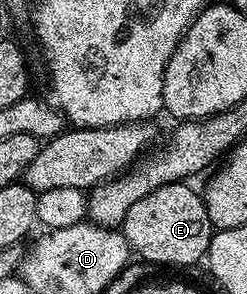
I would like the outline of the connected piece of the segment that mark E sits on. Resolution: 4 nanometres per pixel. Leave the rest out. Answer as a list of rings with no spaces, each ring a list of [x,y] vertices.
[[[185,181],[163,185],[147,193],[147,197],[139,197],[139,201],[127,209],[119,230],[130,248],[147,262],[162,263],[165,267],[189,267],[208,256],[215,228],[209,220],[204,198],[198,192],[196,195],[189,185]]]

